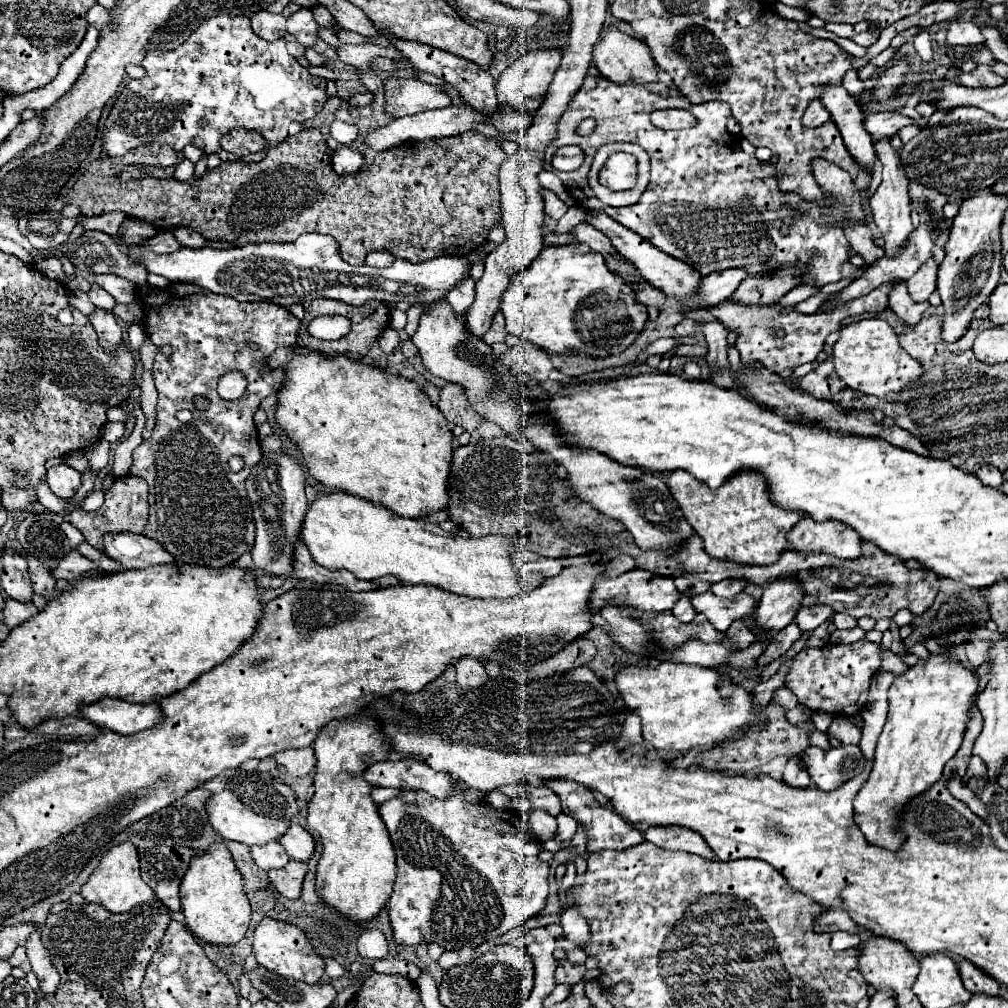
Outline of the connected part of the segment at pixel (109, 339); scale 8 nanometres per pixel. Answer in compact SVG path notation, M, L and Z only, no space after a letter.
M96 310L90 316L90 322L100 338L100 346L104 348L104 352L108 354L116 354L118 346L122 344L122 328L116 322L114 314L106 312L106 310Z

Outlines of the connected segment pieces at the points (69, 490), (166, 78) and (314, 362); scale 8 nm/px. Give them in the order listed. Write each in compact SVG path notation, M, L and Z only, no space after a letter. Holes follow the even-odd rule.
M58 464L52 466L46 474L46 482L50 486L50 490L60 496L60 498L70 498L76 494L76 490L82 486L82 474L68 466L68 464Z
M220 14L216 18L210 18L176 50L152 50L146 54L142 66L146 70L146 76L142 80L130 80L126 84L106 120L106 132L102 140L108 156L122 156L130 148L146 142L164 142L182 154L182 148L198 136L202 138L204 150L208 154L220 152L220 136L228 134L232 128L256 130L270 144L278 144L288 138L290 122L306 122L314 118L328 100L326 80L314 78L304 66L300 66L298 60L288 54L284 38L278 38L278 42L266 42L264 38L258 38L250 28L248 16ZM200 118L208 120L208 126L204 130L198 128Z
M280 348L276 354L272 354L270 358L270 366L278 368L282 366L286 370L286 386L278 392L278 410L276 410L276 420L278 424L286 430L286 434L290 436L292 442L298 444L298 448L302 450L304 456L304 464L308 468L308 472L324 486L328 488L336 488L336 490L344 490L344 492L352 492L352 494L360 494L362 498L370 498L370 502L376 504L384 504L386 508L390 508L392 512L404 516L404 518L424 518L432 512L440 512L446 510L446 504L450 504L450 494L446 494L446 482L448 482L448 472L450 472L450 458L454 454L454 436L452 430L448 426L448 420L444 418L444 414L438 410L438 406L418 388L416 382L406 380L402 376L394 376L388 374L380 368L350 360L346 356L322 356L318 352L310 352L306 348Z

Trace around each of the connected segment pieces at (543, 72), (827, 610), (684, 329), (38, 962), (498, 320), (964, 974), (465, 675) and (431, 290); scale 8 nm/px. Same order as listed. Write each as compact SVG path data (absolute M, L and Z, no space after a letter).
M542 48L542 50L532 50L532 52L524 54L522 58L518 58L496 80L496 92L498 92L500 102L510 108L516 108L516 110L526 110L526 114L534 114L554 78L554 72L558 70L560 56L562 56L560 48L552 48L552 50Z
M816 604L816 606L808 606L808 608L802 606L798 610L798 616L794 618L794 622L800 626L800 630L814 630L834 614L836 612L830 606L824 606L824 604Z
M684 318L680 324L676 324L676 332L678 336L694 336L700 328L700 322L692 320L692 318Z
M40 932L30 934L30 938L26 942L26 954L32 964L32 972L36 974L38 982L40 982L40 990L44 994L54 994L54 990L58 988L58 982L60 982L60 974L54 970L48 952L42 946Z
M498 312L498 314L494 316L494 322L492 322L488 334L484 334L482 340L484 340L486 344L496 344L496 342L504 342L506 334L508 334L508 332L506 332L506 328L504 328L504 316Z
M966 960L958 962L958 970L960 970L960 978L970 994L998 996L998 990L1000 990L998 982L994 982L994 978L990 978L986 972L978 970L978 966L974 966L972 962L966 962Z
M460 658L456 664L456 674L458 674L458 684L462 690L470 690L476 686L482 686L488 678L484 664L478 662L476 658Z
M302 234L296 242L266 242L266 244L246 244L246 246L236 246L236 248L188 248L182 246L174 254L152 254L144 252L140 262L148 268L152 274L160 274L172 282L188 282L202 286L214 294L224 294L232 296L240 302L274 302L280 306L292 306L292 304L304 304L316 298L332 298L340 300L352 306L364 306L370 300L380 300L380 302L408 302L408 304L422 304L422 302L432 302L436 298L444 298L448 290L454 286L454 282L466 278L470 264L466 258L458 256L440 256L434 260L426 262L406 262L404 258L396 258L392 266L388 268L370 268L366 264L362 266L352 266L340 258L338 244L332 236L322 236L322 234Z

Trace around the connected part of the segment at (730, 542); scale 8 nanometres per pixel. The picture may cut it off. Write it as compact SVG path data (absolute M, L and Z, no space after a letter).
M674 470L668 474L668 488L682 508L686 522L704 540L704 550L720 560L770 566L778 562L780 554L788 548L786 534L802 520L800 512L774 506L768 498L764 478L748 470L730 478L730 482L718 490L710 490L692 474Z

